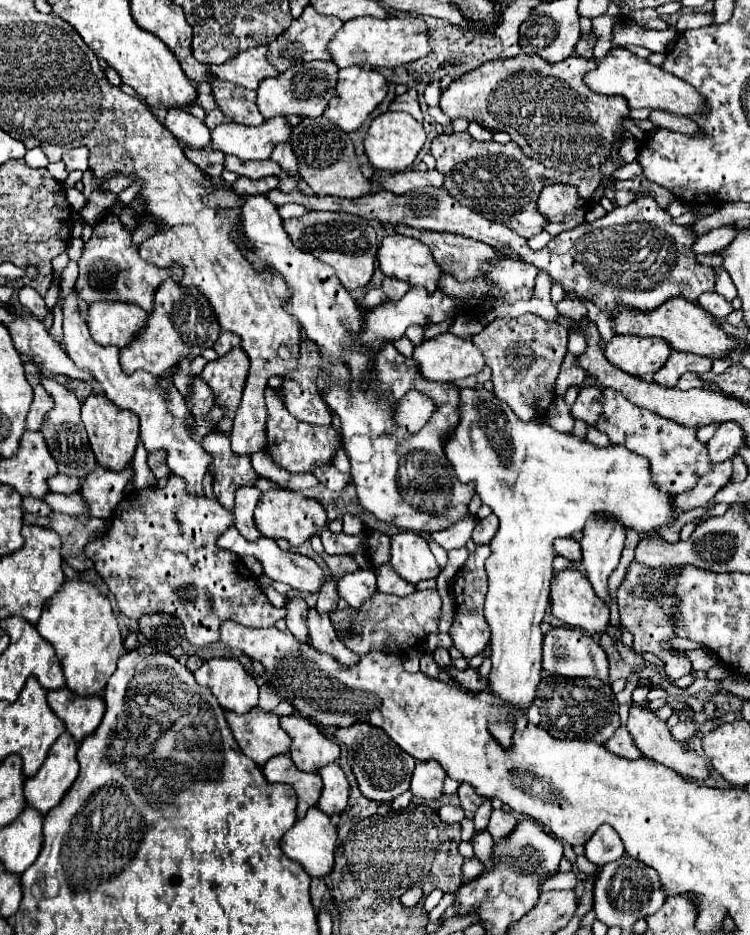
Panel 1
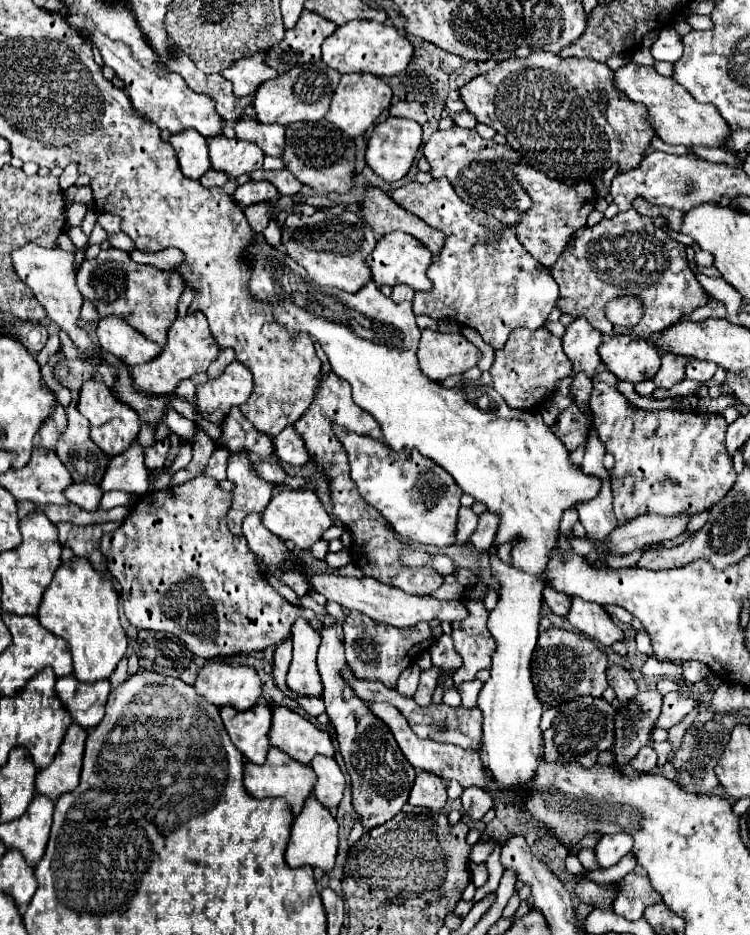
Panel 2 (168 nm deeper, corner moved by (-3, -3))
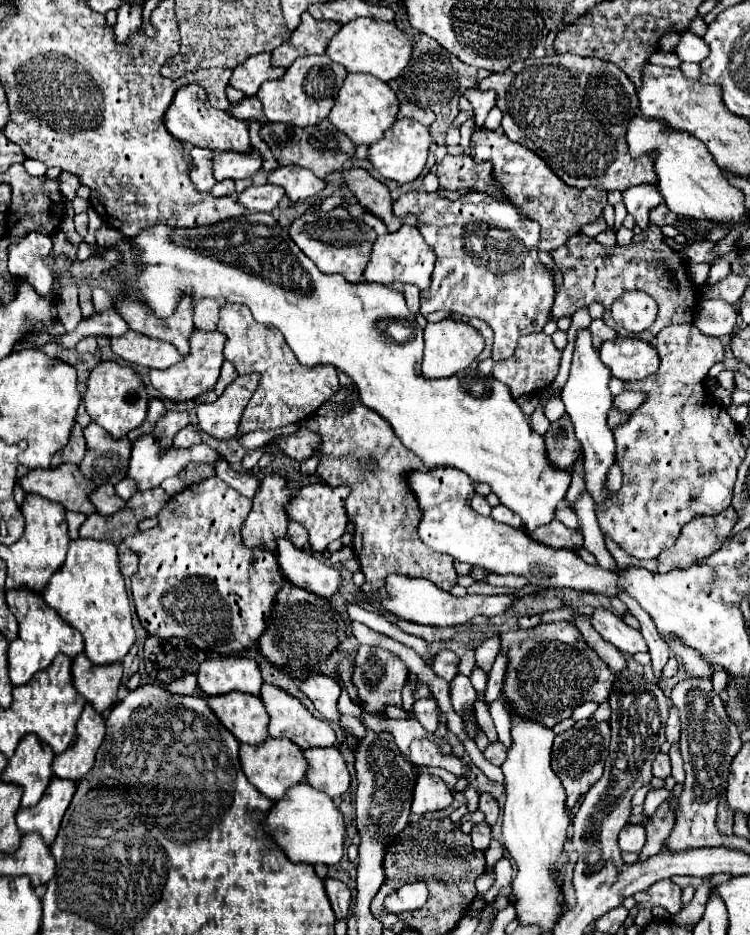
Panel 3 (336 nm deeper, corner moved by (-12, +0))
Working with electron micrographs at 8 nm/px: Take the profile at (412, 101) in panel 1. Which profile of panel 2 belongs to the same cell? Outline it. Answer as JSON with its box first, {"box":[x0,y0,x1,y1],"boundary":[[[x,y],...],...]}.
{"box":[390,100,426,124],"boundary":[[[402,100],[402,102],[392,104],[392,108],[390,108],[390,116],[412,118],[412,120],[416,120],[418,124],[424,124],[424,122],[426,122],[426,112],[424,112],[422,104],[420,104],[420,102],[416,102],[416,100],[412,100],[412,102]]]}

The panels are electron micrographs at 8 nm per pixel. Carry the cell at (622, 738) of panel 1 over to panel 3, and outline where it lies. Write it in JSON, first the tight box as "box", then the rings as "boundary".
{"box":[653,753,671,779],"boundary":[[[659,753],[653,761],[653,775],[659,777],[659,779],[667,779],[671,775],[671,759],[669,755],[663,755]]]}

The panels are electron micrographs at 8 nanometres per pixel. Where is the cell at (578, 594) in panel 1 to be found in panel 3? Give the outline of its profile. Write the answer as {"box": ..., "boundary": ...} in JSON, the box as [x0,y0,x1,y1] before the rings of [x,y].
{"box":[591,609,647,655],"boundary":[[[595,609],[591,623],[595,627],[595,631],[609,641],[611,645],[615,645],[621,653],[627,655],[635,655],[641,651],[647,651],[647,643],[641,635],[641,631],[629,627],[623,623],[623,619],[607,609]]]}

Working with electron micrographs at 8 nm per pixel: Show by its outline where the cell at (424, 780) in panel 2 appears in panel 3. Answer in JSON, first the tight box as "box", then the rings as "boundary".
{"box":[411,773,453,815],"boundary":[[[427,773],[417,775],[411,813],[421,815],[429,811],[441,811],[441,809],[447,809],[451,801],[453,801],[453,793],[441,777],[427,775]]]}

